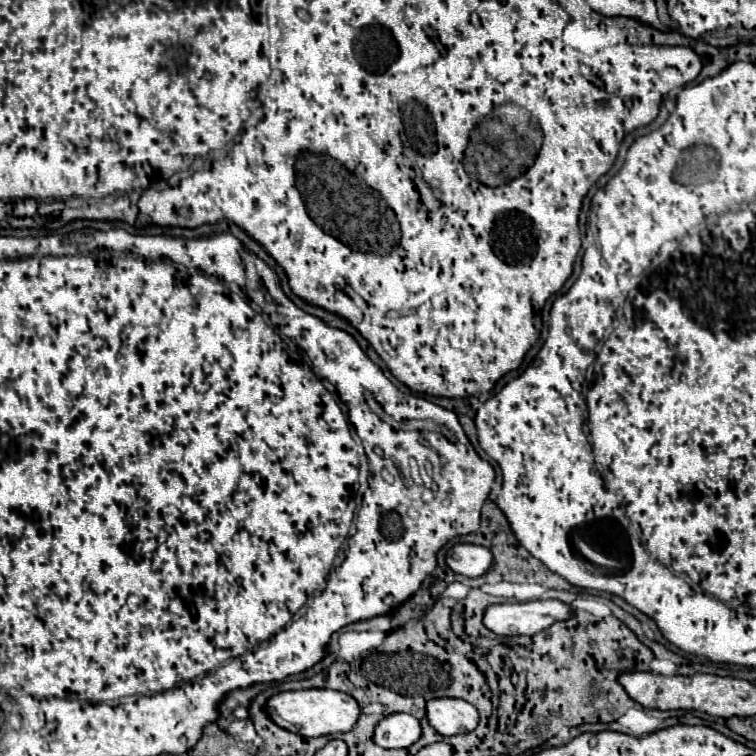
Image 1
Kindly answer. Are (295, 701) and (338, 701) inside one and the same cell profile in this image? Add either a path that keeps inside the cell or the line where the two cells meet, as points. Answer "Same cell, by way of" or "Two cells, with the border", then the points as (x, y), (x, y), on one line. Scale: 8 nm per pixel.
Same cell, by way of (302, 704)

